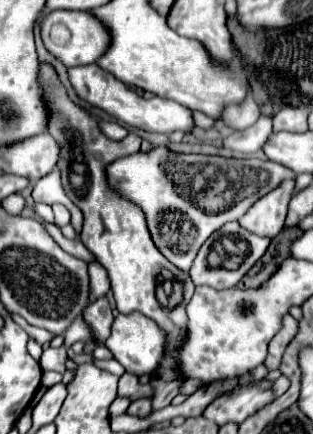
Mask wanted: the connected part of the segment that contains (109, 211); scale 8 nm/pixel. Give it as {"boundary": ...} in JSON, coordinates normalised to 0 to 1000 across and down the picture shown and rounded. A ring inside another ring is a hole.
{"boundary":[[[134,147],[134,157],[128,157],[128,194],[141,198],[160,263],[173,263],[166,281],[153,290],[153,304],[198,336],[192,373],[179,382],[198,401],[204,438],[211,438],[217,456],[268,488],[268,530],[262,530],[268,567],[339,618],[377,719],[383,724],[447,719],[473,733],[486,733],[537,770],[530,793],[524,793],[518,839],[498,853],[498,862],[479,866],[479,889],[492,894],[486,940],[511,945],[550,926],[550,917],[575,903],[581,880],[588,880],[588,862],[575,857],[575,843],[556,820],[562,820],[562,802],[594,779],[594,714],[588,710],[620,677],[620,654],[601,631],[588,636],[562,613],[550,613],[498,576],[498,567],[473,539],[460,493],[447,493],[447,479],[422,475],[422,465],[383,456],[383,447],[358,447],[358,438],[345,438],[345,419],[332,419],[332,382],[351,369],[371,369],[371,364],[390,364],[396,355],[422,355],[422,350],[447,346],[454,318],[435,309],[409,309],[396,318],[396,327],[358,327],[358,323],[332,318],[332,309],[319,304],[319,295],[307,286],[307,272],[288,267],[256,244],[243,244],[236,235],[224,235],[204,198],[185,189],[173,157],[153,147]],[[524,618],[569,627],[588,645],[588,691],[550,719],[524,714],[511,705],[511,696],[498,691],[498,641],[511,636],[511,627]]]}

